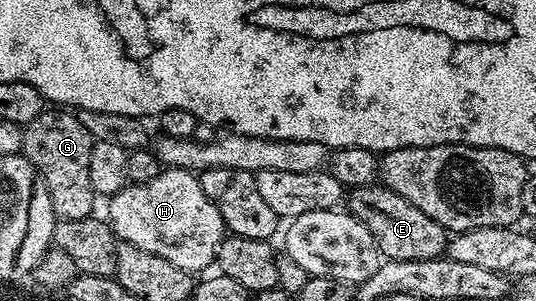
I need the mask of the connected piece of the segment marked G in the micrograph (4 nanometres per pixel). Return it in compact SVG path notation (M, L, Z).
M46 108L23 128L21 153L32 164L51 196L51 208L60 221L83 220L94 213L91 188L91 132L69 108Z

